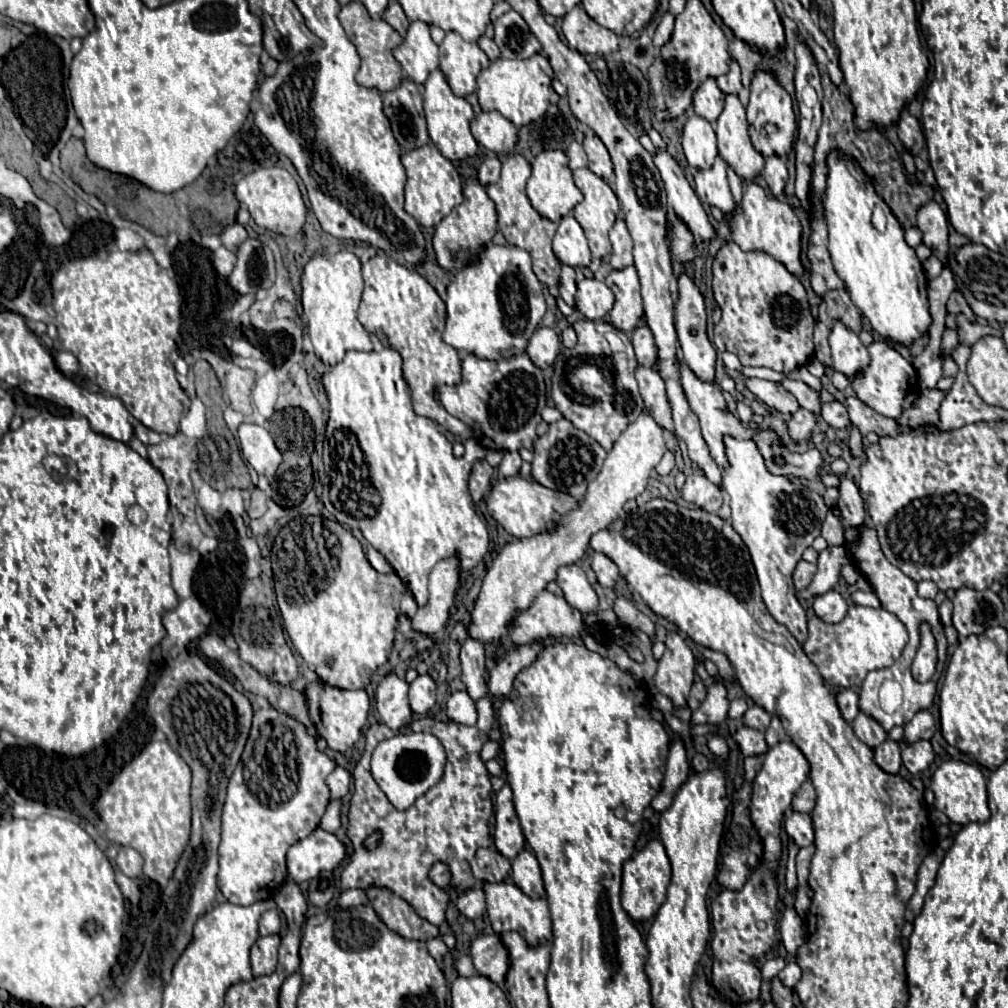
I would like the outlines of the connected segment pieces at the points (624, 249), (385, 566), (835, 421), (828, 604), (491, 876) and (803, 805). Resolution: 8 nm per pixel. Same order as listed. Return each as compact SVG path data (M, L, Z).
M619 217L615 221L615 227L609 231L611 243L613 243L613 253L611 253L611 265L613 269L623 269L627 265L633 265L633 239L627 231L625 221Z
M369 547L369 549L367 549L367 559L369 559L369 563L371 563L371 567L373 567L375 571L379 571L379 573L389 573L389 561L387 561L377 549Z
M833 401L833 403L823 405L821 417L823 417L831 427L835 427L835 429L849 429L849 427L851 427L847 409L845 409L845 405L841 405L839 401Z
M827 591L823 595L817 595L813 601L813 611L819 619L825 623L839 623L847 613L847 601L837 591Z
M479 849L475 859L471 861L471 873L477 881L483 883L499 883L505 881L511 871L509 859L499 855L499 851L493 849Z
M807 779L793 797L793 809L799 813L811 813L813 807L815 807L815 789Z

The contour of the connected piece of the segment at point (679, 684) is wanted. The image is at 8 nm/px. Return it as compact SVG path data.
M669 633L665 645L667 649L659 661L653 683L661 695L671 699L675 709L687 707L689 691L695 677L693 653L677 633Z

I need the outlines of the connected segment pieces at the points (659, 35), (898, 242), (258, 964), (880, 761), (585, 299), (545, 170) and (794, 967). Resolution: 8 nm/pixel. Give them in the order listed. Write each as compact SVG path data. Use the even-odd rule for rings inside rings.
M665 13L665 15L663 15L663 19L661 19L661 23L657 25L655 35L653 35L653 45L655 45L655 47L661 47L661 45L665 45L665 43L669 41L671 31L673 31L673 19L675 19L675 15L671 15L671 13Z
M839 151L827 155L827 189L823 199L825 223L829 229L829 253L837 275L845 281L851 301L871 321L873 329L901 345L919 339L931 325L927 303L927 279L923 265L903 239L903 227L891 213L887 203L877 195L871 183L857 177L853 165ZM881 207L887 217L885 231L877 231L871 223L873 209Z
M279 935L257 939L257 943L251 947L251 969L255 977L271 975L275 971L277 949L279 949Z
M887 739L879 747L875 747L873 753L875 753L877 765L883 771L887 771L887 773L899 773L899 767L901 767L901 749L899 749L899 743Z
M581 279L577 283L575 293L575 307L591 321L603 319L613 307L613 293L611 289L597 279Z
M547 149L541 151L535 161L533 161L533 173L527 181L527 197L531 201L531 205L547 219L551 221L559 221L561 217L569 215L573 211L573 207L583 199L583 193L577 189L571 169L567 165L567 153L559 151L559 149Z
M787 963L787 967L777 977L785 987L795 987L795 983L801 979L801 969L797 963Z

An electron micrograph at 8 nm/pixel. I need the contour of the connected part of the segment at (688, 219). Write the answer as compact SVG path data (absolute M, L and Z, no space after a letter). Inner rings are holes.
M657 149L653 155L653 163L661 173L661 179L667 189L667 203L675 209L675 213L689 225L695 239L699 241L711 241L715 231L709 221L709 217L703 211L703 205L699 203L695 191L687 183L679 163L667 153Z

